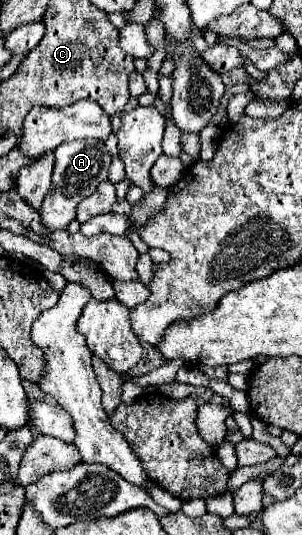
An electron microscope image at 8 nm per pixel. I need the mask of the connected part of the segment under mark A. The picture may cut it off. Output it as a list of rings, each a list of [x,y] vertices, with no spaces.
[[[76,140],[60,144],[54,150],[54,172],[52,172],[52,188],[42,202],[42,222],[48,230],[66,230],[70,220],[76,218],[76,204],[90,196],[100,182],[108,180],[108,168],[112,164],[112,156],[106,150],[102,140]]]

